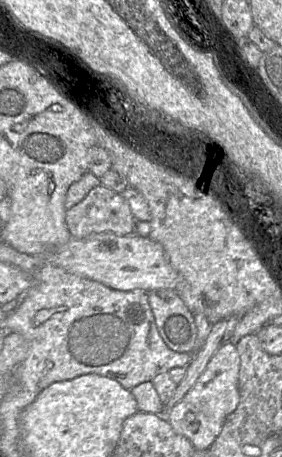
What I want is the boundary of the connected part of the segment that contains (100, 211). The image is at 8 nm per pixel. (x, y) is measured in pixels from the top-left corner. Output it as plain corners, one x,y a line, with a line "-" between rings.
100,184
93,189
79,203
66,210
67,228
72,238
85,238
92,233
112,232
119,236
135,234
137,223
127,200
118,192

